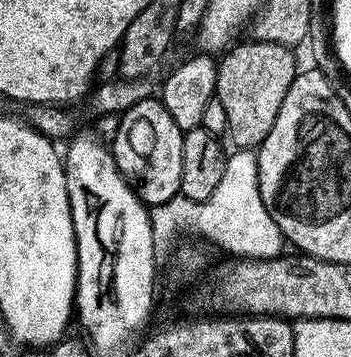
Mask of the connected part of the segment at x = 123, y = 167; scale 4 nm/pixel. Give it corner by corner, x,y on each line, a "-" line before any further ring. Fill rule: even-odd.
159,97
144,98
119,115
116,135
110,141
110,149
120,175
128,181
145,206
161,206
180,194
182,180
182,144
185,131
174,124
170,112

